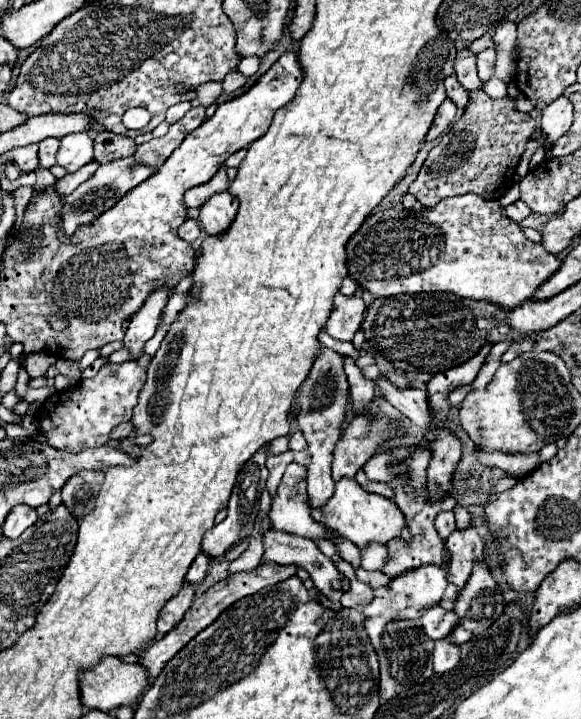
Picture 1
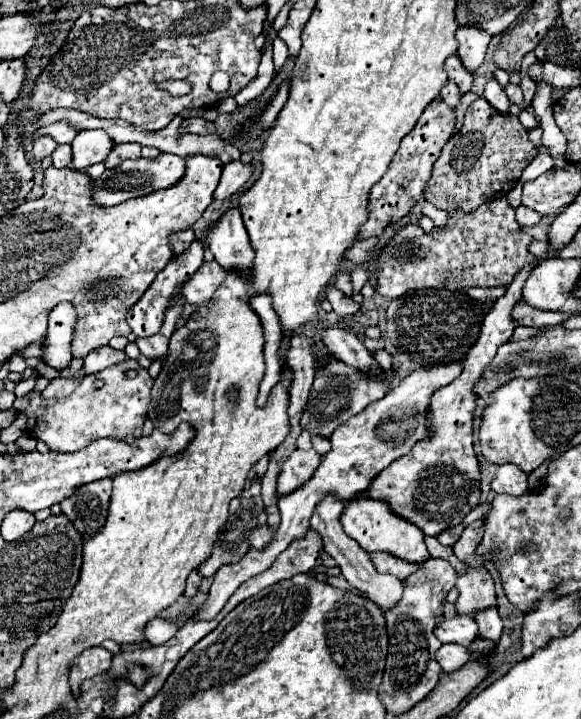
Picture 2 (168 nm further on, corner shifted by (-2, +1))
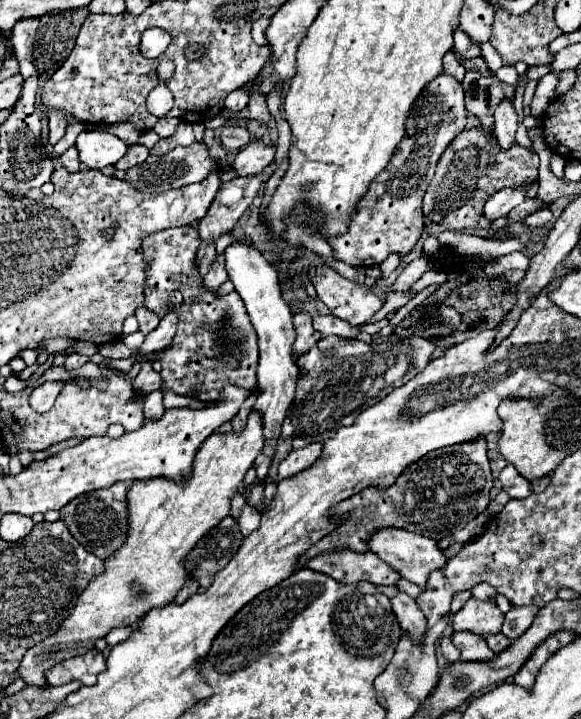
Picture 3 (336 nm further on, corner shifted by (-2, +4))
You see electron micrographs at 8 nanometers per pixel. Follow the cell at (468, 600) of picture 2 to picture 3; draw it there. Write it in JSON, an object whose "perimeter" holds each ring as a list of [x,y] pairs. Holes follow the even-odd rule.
{"perimeter":[[[469,598],[465,606],[453,616],[455,630],[469,630],[481,636],[499,632],[501,624],[503,624],[503,612],[495,604],[495,600]]]}

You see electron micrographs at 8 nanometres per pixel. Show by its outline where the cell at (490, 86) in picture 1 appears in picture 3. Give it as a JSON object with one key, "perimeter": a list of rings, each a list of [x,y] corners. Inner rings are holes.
{"perimeter":[[[485,42],[485,44],[481,46],[481,58],[487,62],[487,66],[489,66],[491,72],[497,72],[497,70],[503,66],[499,54],[493,50],[493,46],[489,46],[489,42]]]}

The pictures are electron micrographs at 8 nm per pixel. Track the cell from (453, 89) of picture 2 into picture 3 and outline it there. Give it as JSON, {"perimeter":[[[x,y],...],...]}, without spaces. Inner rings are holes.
{"perimeter":[[[449,52],[445,58],[443,58],[443,66],[445,66],[445,74],[451,74],[457,78],[457,82],[463,80],[463,74],[465,74],[465,68],[459,64],[459,60],[455,58],[453,52]]]}

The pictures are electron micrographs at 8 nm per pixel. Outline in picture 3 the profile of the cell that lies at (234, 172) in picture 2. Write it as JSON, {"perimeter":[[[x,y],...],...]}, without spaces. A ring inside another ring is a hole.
{"perimeter":[[[251,142],[245,148],[241,148],[231,164],[233,172],[237,176],[253,176],[265,170],[275,158],[275,148],[261,142]]]}

